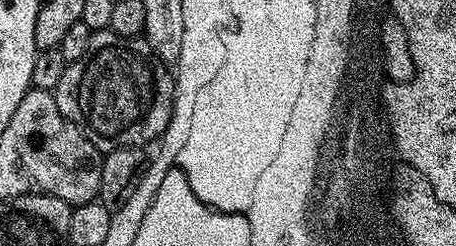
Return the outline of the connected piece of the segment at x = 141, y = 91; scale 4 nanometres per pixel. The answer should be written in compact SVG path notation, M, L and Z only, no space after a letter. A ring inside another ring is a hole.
M108 29L92 33L89 49L85 49L84 55L77 57L77 61L67 64L65 77L61 77L61 85L55 87L53 94L57 109L61 109L63 116L81 129L81 133L100 153L119 147L142 148L145 143L154 144L167 130L175 108L175 77L168 64L155 56L146 38L126 39Z

